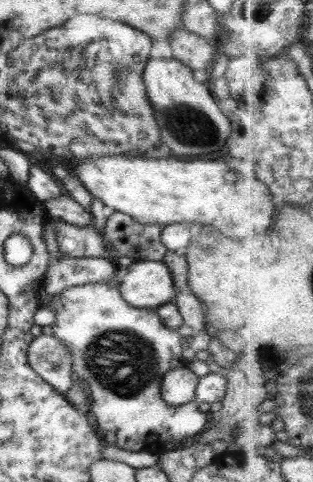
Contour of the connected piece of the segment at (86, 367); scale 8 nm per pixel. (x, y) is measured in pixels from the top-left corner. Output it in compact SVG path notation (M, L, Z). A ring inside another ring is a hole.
M112 275L112 278L106 282L98 282L98 283L88 283L81 286L72 286L68 287L66 290L60 291L58 295L52 296L48 295L46 291L44 291L44 283L43 281L38 281L36 283L36 287L34 287L34 292L36 292L36 296L38 296L38 302L40 302L40 307L48 307L54 311L54 323L50 325L52 329L52 336L54 338L60 340L68 352L70 352L70 358L72 358L72 375L76 375L78 379L82 379L82 381L86 381L88 384L88 389L90 389L90 401L94 403L90 403L87 407L88 417L92 417L95 419L94 422L97 423L98 429L103 434L108 433L108 431L115 431L116 441L114 441L114 445L118 449L126 450L126 451L144 451L145 453L154 454L156 457L158 455L168 452L175 443L179 445L190 445L190 441L193 438L196 438L198 434L200 434L207 426L208 421L210 420L208 412L201 412L197 408L197 403L195 400L189 401L188 403L184 403L182 405L170 406L160 398L160 382L162 381L162 376L164 373L168 372L168 370L178 367L180 365L184 365L185 362L180 357L180 338L183 334L183 330L179 329L168 329L158 317L158 314L154 309L138 309L136 307L129 306L128 303L122 299L119 292L119 281L116 276Z

